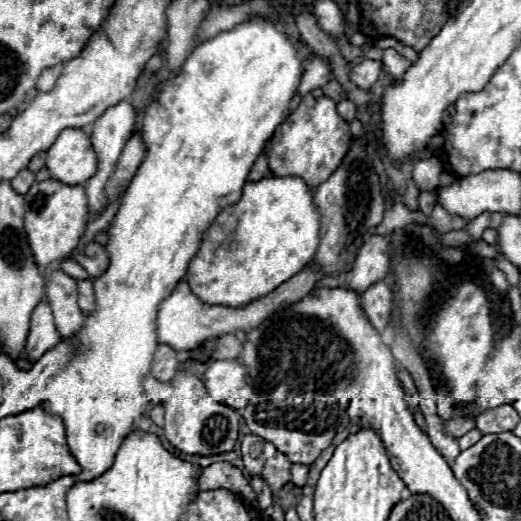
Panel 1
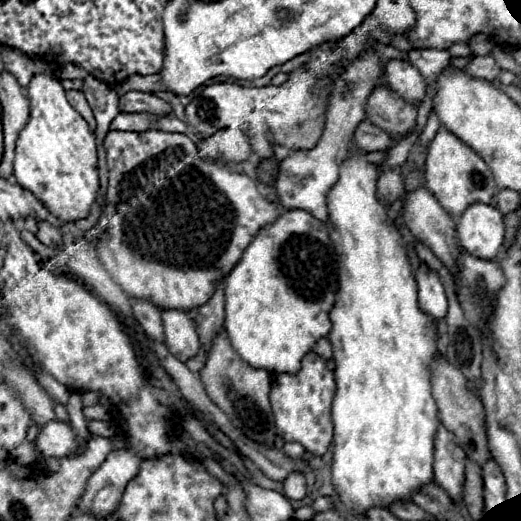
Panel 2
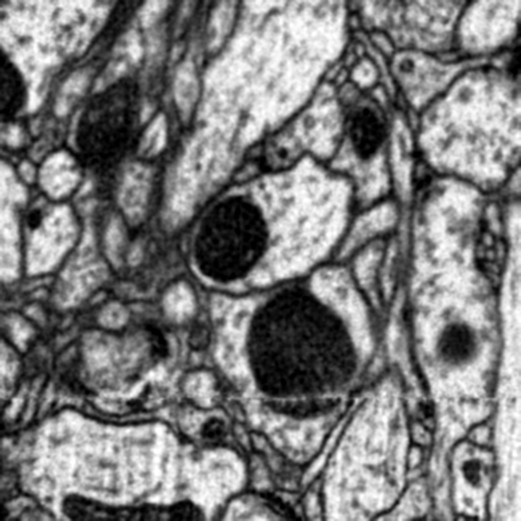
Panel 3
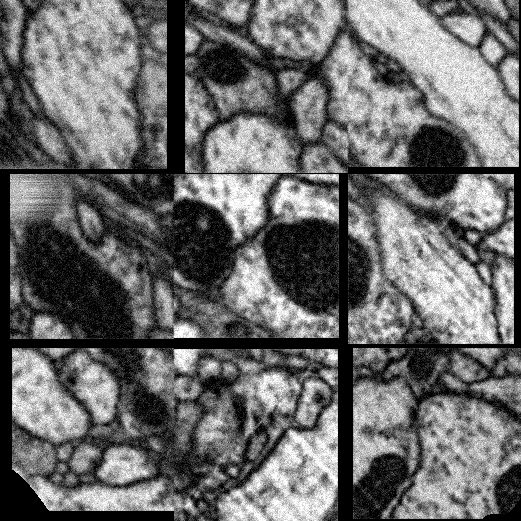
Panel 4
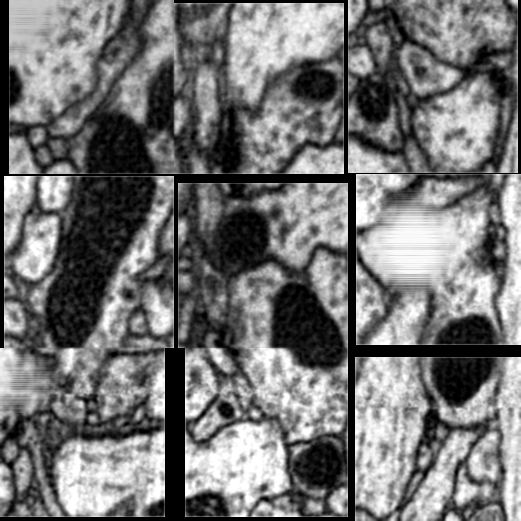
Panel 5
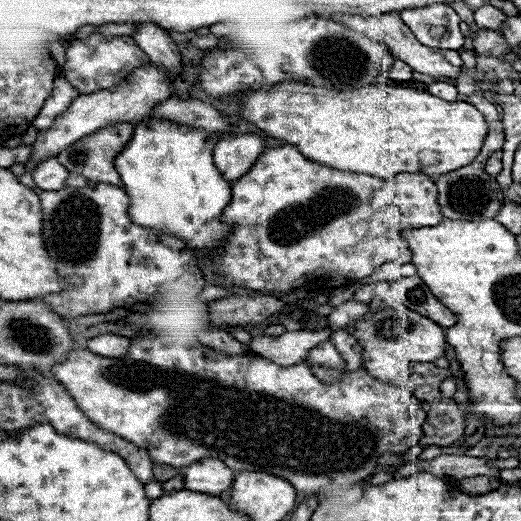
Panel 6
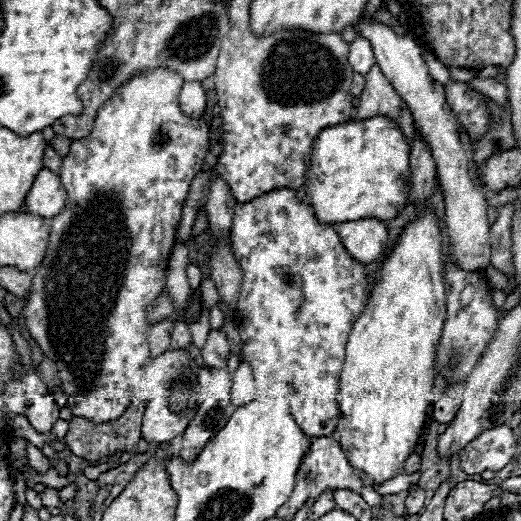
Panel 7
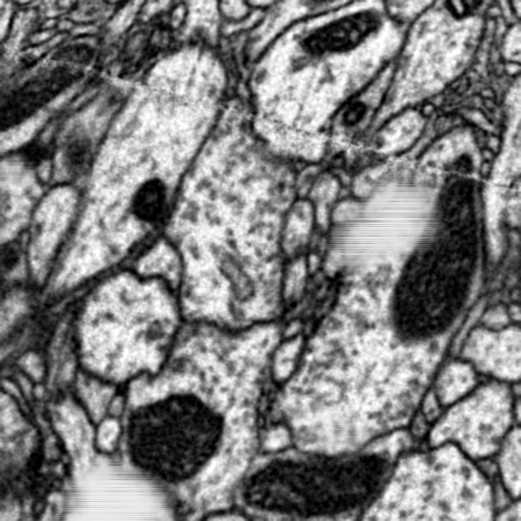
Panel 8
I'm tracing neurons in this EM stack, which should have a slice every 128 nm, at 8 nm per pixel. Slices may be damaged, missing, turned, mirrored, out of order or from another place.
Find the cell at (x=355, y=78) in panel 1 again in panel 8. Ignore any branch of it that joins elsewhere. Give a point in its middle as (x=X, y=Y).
(x=108, y=430)

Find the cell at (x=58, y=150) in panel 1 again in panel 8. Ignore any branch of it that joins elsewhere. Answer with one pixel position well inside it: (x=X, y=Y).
(x=454, y=380)

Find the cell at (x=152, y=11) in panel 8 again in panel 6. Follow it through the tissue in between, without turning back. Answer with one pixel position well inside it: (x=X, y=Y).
(x=520, y=117)

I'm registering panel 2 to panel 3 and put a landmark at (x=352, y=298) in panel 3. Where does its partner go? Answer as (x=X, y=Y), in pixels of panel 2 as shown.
(x=173, y=297)

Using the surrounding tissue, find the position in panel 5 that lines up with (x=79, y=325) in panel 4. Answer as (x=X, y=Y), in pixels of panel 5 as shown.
(x=85, y=195)

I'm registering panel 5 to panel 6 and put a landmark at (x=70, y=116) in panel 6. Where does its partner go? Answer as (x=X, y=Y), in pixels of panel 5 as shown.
(x=416, y=81)

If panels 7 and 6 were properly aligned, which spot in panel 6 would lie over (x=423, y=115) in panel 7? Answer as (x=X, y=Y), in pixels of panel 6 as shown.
(x=103, y=110)

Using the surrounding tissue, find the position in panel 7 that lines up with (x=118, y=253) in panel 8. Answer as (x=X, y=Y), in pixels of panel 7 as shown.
(x=400, y=229)

